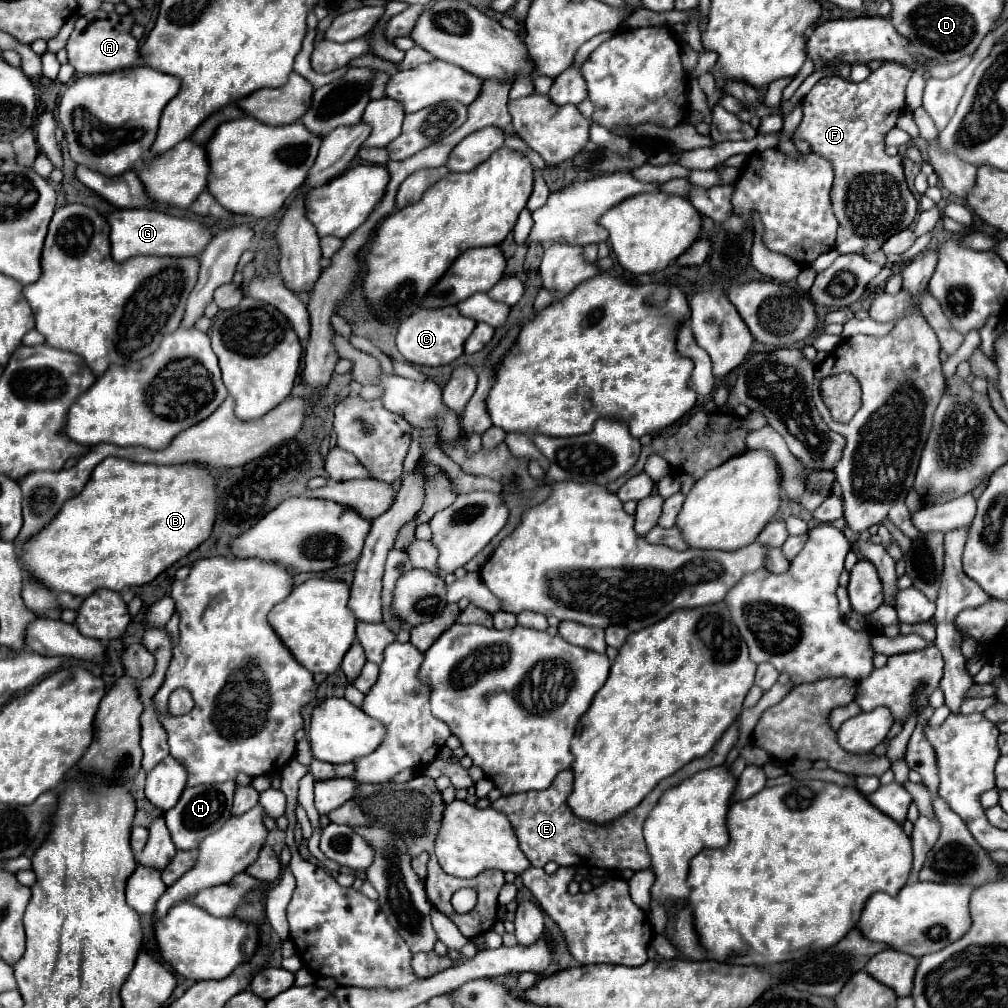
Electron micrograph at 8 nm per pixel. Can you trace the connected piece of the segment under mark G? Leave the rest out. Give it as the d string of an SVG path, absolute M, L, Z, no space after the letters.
M126 209L126 211L110 211L104 215L110 225L110 245L114 261L122 263L136 255L158 255L158 257L190 257L204 251L210 243L212 233L208 227L198 221L174 217L156 209Z

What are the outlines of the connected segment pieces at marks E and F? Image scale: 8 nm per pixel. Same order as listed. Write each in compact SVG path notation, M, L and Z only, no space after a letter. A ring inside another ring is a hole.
M564 769L554 777L548 789L506 795L492 803L492 809L508 817L514 829L514 835L520 843L520 849L528 857L530 865L544 867L546 863L554 861L562 867L604 867L604 869L616 869L616 871L648 869L650 853L646 849L642 827L648 813L656 805L662 793L662 787L656 787L654 791L650 791L646 799L638 807L634 807L630 813L600 827L574 817L572 811L568 809L566 799L572 793L572 783L574 783L572 771Z
M886 61L860 83L852 83L839 75L820 79L812 87L812 91L802 99L804 117L790 139L808 141L810 149L814 153L818 153L820 157L828 157L828 161L832 161L834 185L830 191L830 201L834 207L834 215L840 223L838 239L836 239L838 253L868 255L868 253L880 249L888 237L906 229L918 213L918 203L916 203L914 195L910 193L906 179L904 179L902 159L890 157L884 153L884 137L896 125L900 111L904 111L904 107L906 107L904 91L906 91L906 83L908 83L910 75L912 75L910 69Z

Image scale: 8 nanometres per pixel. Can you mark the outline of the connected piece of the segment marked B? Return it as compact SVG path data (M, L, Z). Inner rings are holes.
M108 457L94 469L82 493L66 501L38 537L30 537L26 545L18 545L18 561L52 593L66 591L88 597L102 587L118 593L124 587L150 583L172 563L204 543L212 531L214 517L216 489L210 471L196 465L138 465L128 459Z

